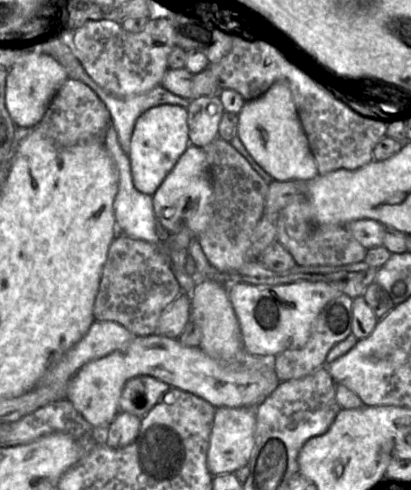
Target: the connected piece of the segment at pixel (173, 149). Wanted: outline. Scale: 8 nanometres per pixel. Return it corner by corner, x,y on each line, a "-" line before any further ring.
171,104
152,107
137,119
128,157
133,184
139,192
152,196
191,145
187,120
187,109

